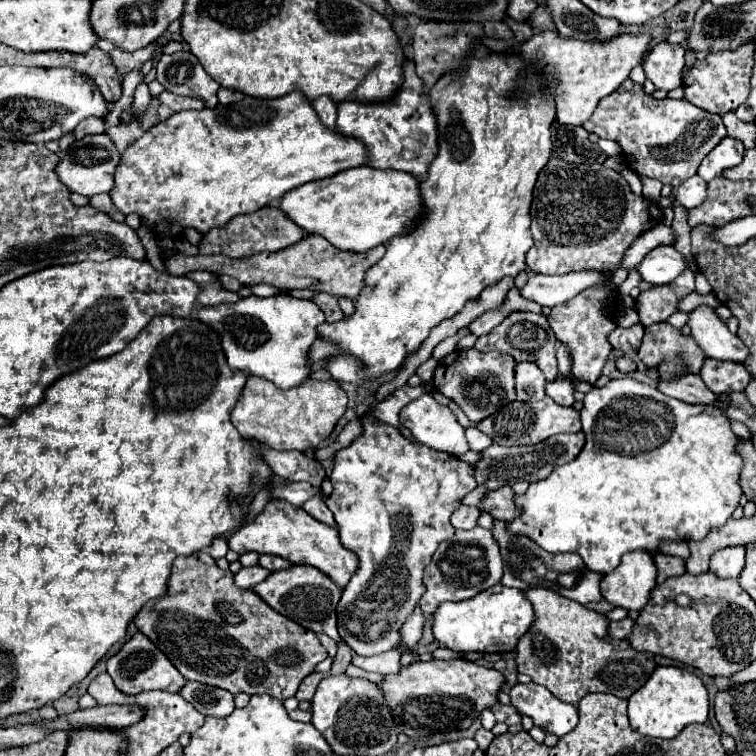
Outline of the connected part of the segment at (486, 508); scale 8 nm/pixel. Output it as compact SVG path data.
M501 487L495 491L489 491L483 501L477 505L481 513L491 513L495 519L515 519L519 515L519 509L513 503L513 489L511 487Z

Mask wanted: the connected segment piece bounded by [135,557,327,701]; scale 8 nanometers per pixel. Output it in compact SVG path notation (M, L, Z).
M197 557L175 559L167 595L145 603L145 607L135 615L135 625L169 657L187 681L221 687L233 695L267 693L285 701L295 695L299 683L315 671L315 665L327 659L327 651L313 631L307 631L305 627L299 627L291 619L279 615L261 597L251 595L249 589L239 589L233 583L231 571L207 567Z

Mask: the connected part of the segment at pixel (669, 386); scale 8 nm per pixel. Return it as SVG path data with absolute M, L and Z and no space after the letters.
M685 375L677 381L659 381L659 391L693 405L715 405L717 395L711 393L699 375Z

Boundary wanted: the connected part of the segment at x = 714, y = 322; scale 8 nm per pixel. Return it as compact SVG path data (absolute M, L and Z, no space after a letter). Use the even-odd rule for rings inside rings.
M697 307L689 313L687 325L691 327L691 337L695 337L695 343L699 343L701 351L707 357L713 359L725 359L725 361L739 361L743 363L747 357L747 347L743 341L733 335L725 321L721 321L715 315L713 307Z

